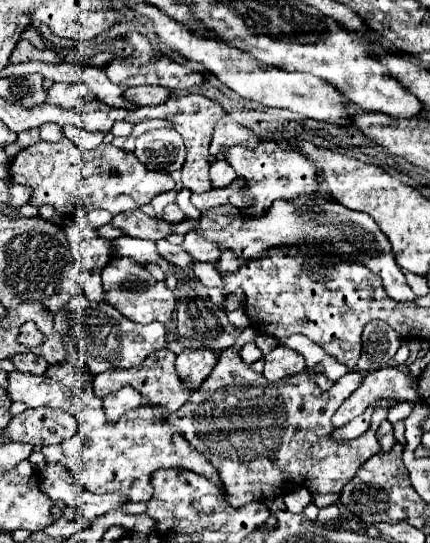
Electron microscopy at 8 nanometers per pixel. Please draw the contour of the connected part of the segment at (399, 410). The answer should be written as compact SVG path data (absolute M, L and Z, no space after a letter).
M401 402L389 409L389 421L395 423L399 419L406 419L411 413L413 407L412 402Z

